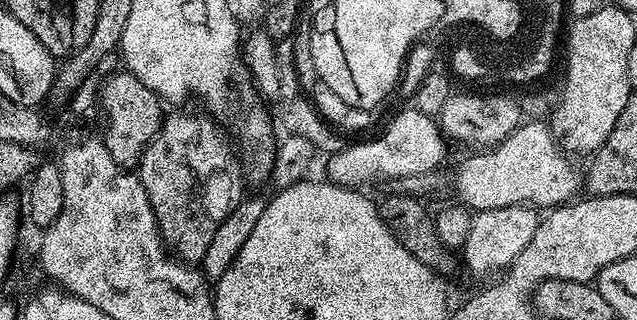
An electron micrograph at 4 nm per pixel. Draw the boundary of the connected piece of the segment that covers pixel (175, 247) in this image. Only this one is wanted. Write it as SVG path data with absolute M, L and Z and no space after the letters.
M183 109L176 111L179 111L176 115L168 114L163 119L157 134L144 147L142 155L139 156L137 174L151 202L164 244L182 262L199 265L205 257L209 241L213 241L213 233L217 233L217 225L221 225L221 221L229 217L237 197L244 194L245 171L236 148L229 142L228 132L210 114L186 115Z

